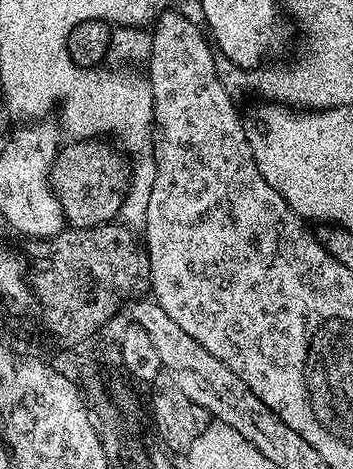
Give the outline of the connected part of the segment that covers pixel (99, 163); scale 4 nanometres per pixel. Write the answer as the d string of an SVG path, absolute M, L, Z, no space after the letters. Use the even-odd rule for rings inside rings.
M71 140L68 143L51 165L51 187L61 204L64 223L76 230L114 223L120 217L131 183L132 163L128 155L107 140Z

